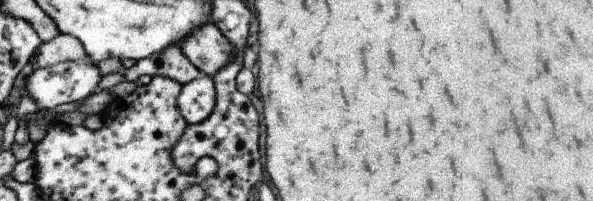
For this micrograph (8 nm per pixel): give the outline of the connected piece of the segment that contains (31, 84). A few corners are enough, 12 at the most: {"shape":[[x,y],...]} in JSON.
{"shape":[[92,61],[37,68],[26,77],[39,110],[97,91]]}

